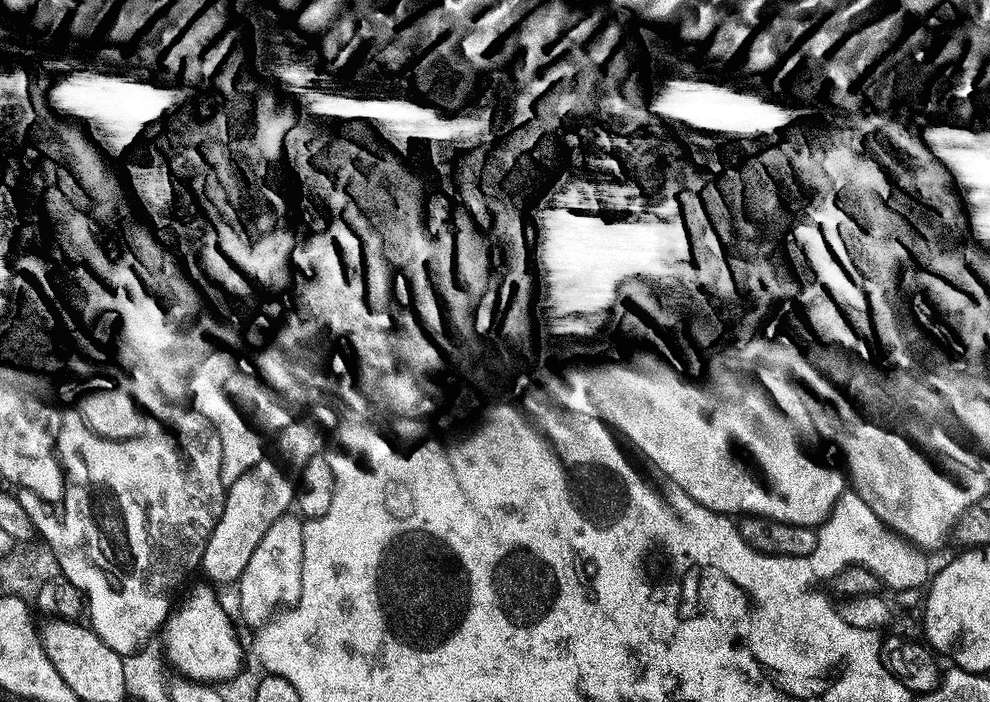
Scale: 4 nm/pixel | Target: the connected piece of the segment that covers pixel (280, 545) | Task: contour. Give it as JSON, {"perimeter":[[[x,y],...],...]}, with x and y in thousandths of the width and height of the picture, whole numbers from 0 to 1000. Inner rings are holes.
{"perimeter":[[[289,732],[269,755],[269,766],[261,772],[248,812],[240,828],[242,838],[242,877],[262,897],[284,870],[285,863],[294,863],[303,853],[305,840],[305,801],[307,799],[307,751],[302,734]]]}

